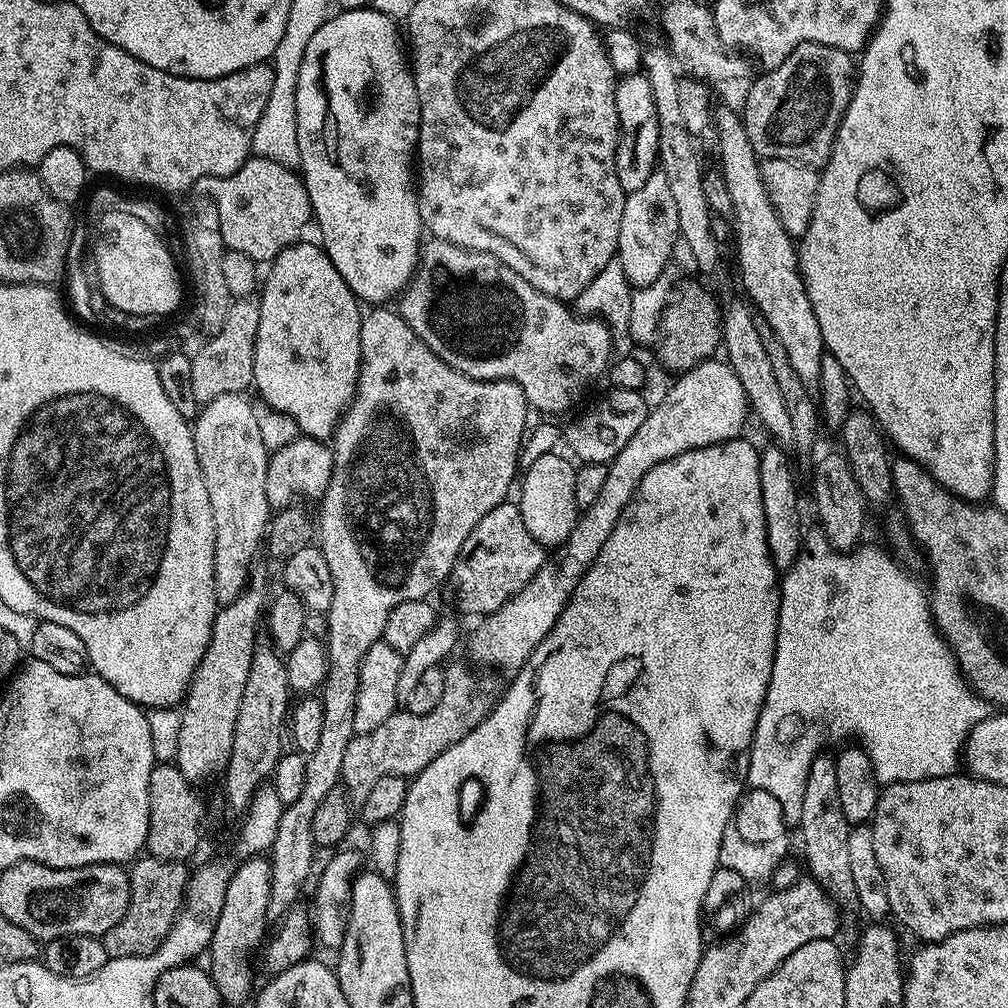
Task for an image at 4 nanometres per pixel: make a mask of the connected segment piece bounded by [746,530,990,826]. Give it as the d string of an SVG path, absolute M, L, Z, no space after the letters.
M809 531L805 535L804 545L800 547L800 557L783 573L778 584L780 613L778 614L774 666L770 674L764 705L758 718L758 726L754 730L746 781L749 789L766 790L774 794L774 798L778 798L782 806L784 823L789 826L799 825L802 798L806 794L806 778L810 774L810 766L814 758L821 755L820 743L824 740L824 732L837 732L840 736L848 736L852 732L853 738L856 739L853 741L864 749L864 753L868 755L874 766L876 781L883 786L953 775L959 769L956 767L961 767L964 743L968 741L968 735L972 733L974 726L978 726L978 722L982 722L990 715L989 701L972 691L959 664L956 663L956 655L952 653L943 636L936 631L936 622L932 618L932 606L925 589L923 592L882 549L860 546L855 550L837 550L823 531L815 531Z

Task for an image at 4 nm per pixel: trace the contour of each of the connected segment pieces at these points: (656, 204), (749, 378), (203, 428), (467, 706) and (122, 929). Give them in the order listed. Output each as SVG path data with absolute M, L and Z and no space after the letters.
M654 171L640 189L627 193L622 210L622 230L618 230L618 259L633 289L645 288L665 275L668 259L680 240L678 206L674 202L670 182L662 171Z
M743 299L741 300L723 301L722 304L722 352L725 352L723 355L734 370L734 374L738 374L742 390L746 390L751 415L755 419L756 416L760 419L761 426L772 435L773 441L791 441L794 430L790 426L786 401L782 399L782 394L778 390L778 381L774 378L766 349L762 347L762 338L758 334L758 329L754 327L753 309Z
M238 392L222 394L222 398L214 398L203 405L191 425L202 482L206 482L206 494L210 494L210 510L214 514L214 594L220 606L234 602L234 598L244 591L254 567L252 559L262 552L270 523L270 505L266 498L266 466L270 449L262 442L252 409L253 401L248 398Z
M449 663L444 668L446 691L442 694L442 702L438 702L438 706L434 706L434 710L430 710L430 714L414 714L407 710L397 710L392 713L390 718L386 718L386 722L382 722L382 726L374 726L374 730L352 737L352 741L346 746L346 755L342 758L340 779L346 789L346 795L353 805L359 806L366 802L366 794L370 794L370 790L374 787L374 782L378 782L378 778L417 776L422 770L426 770L426 766L430 766L430 762L434 762L434 758L438 758L438 754L442 754L442 750L454 746L454 742L462 742L462 738L466 738L466 734L470 734L470 730L478 727L492 713L492 709L495 708L502 695L502 683L500 684L499 678L496 677L499 675L493 674L483 667L473 666L471 663L468 663L469 665L451 664Z
M147 854L141 855L131 865L128 872L130 902L126 906L126 914L122 914L122 922L118 922L118 926L110 926L110 930L102 937L109 958L113 960L118 958L142 958L154 954L158 950L158 946L162 946L166 934L170 934L170 930L174 926L176 916L184 907L184 898L190 879L190 868L187 868L188 866L187 863L178 860L159 860Z

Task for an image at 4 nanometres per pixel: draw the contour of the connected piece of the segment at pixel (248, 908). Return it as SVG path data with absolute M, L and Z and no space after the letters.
M263 855L244 858L239 863L240 865L238 863L235 865L230 882L226 886L222 914L218 914L218 926L214 926L210 945L210 953L212 952L210 975L214 986L218 986L218 994L228 1006L244 1004L247 1000L249 1003L254 987L252 988L252 968L248 965L248 959L252 956L252 948L261 947L270 928L268 899L272 865Z

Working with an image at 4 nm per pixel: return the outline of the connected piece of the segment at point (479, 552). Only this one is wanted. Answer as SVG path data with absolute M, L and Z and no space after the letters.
M505 502L494 506L462 546L452 568L450 584L456 587L456 604L468 616L483 618L518 594L538 574L546 559L546 548L537 542L522 522L520 505Z

